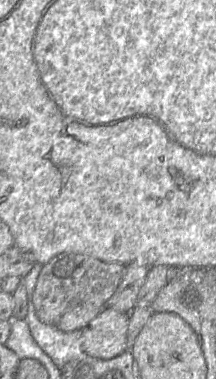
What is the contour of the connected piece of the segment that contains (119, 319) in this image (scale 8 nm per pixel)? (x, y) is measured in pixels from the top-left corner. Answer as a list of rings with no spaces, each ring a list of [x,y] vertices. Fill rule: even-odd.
[[[104,307],[82,329],[82,350],[98,359],[111,359],[127,350],[129,314]]]

